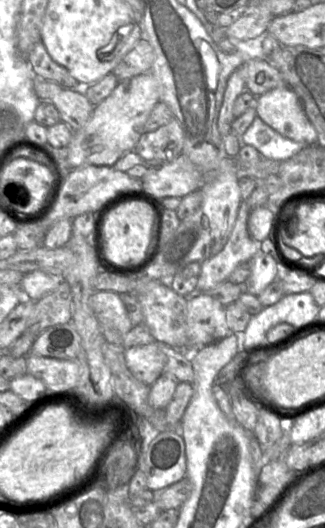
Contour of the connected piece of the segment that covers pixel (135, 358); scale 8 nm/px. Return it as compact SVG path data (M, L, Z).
M157 341L125 349L125 361L131 373L149 386L165 371L165 356Z

